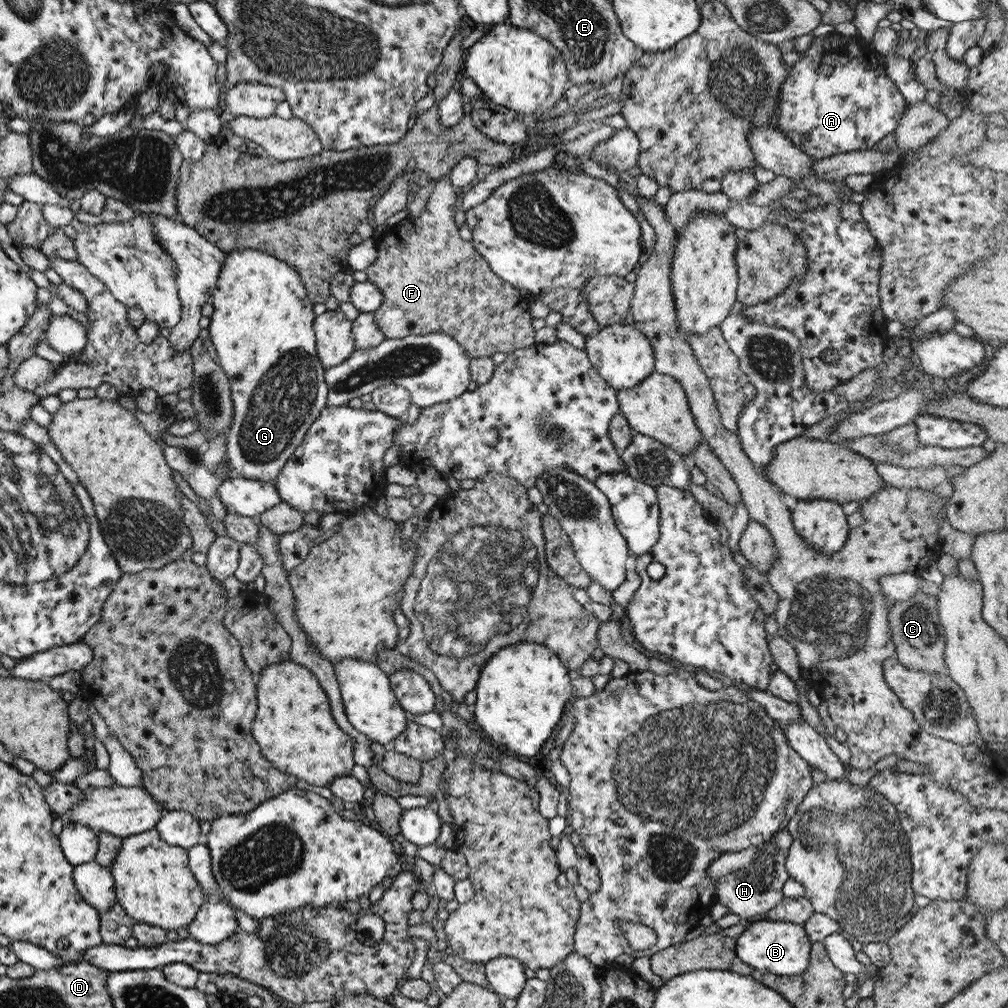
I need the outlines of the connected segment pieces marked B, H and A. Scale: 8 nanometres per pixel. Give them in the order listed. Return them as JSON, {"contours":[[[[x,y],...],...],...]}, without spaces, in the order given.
{"contours":[[[[764,920],[753,921],[735,938],[737,958],[751,966],[755,975],[773,974],[778,976],[800,976],[807,970],[810,940],[802,925],[791,922]]],[[[769,840],[759,846],[749,846],[739,852],[725,853],[711,860],[707,866],[707,875],[715,883],[715,902],[726,906],[729,913],[744,919],[759,916],[777,906],[783,898],[781,887],[788,878],[785,855],[787,850],[779,850],[772,840]]],[[[836,31],[815,36],[801,58],[789,68],[787,78],[779,84],[776,128],[813,160],[871,149],[883,136],[895,130],[907,107],[887,76],[885,61],[884,55],[874,52],[867,41],[857,36],[843,36]]]]}

